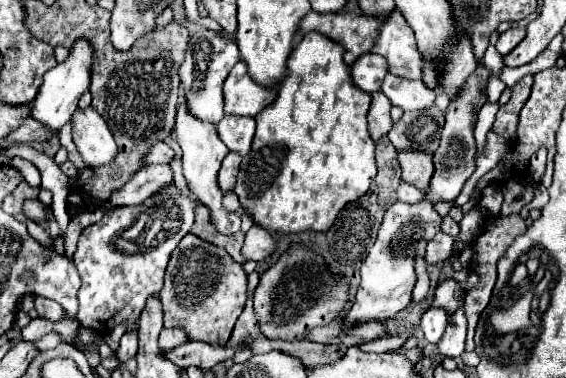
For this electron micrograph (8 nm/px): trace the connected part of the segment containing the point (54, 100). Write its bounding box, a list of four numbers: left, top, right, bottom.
[31,37,95,129]

